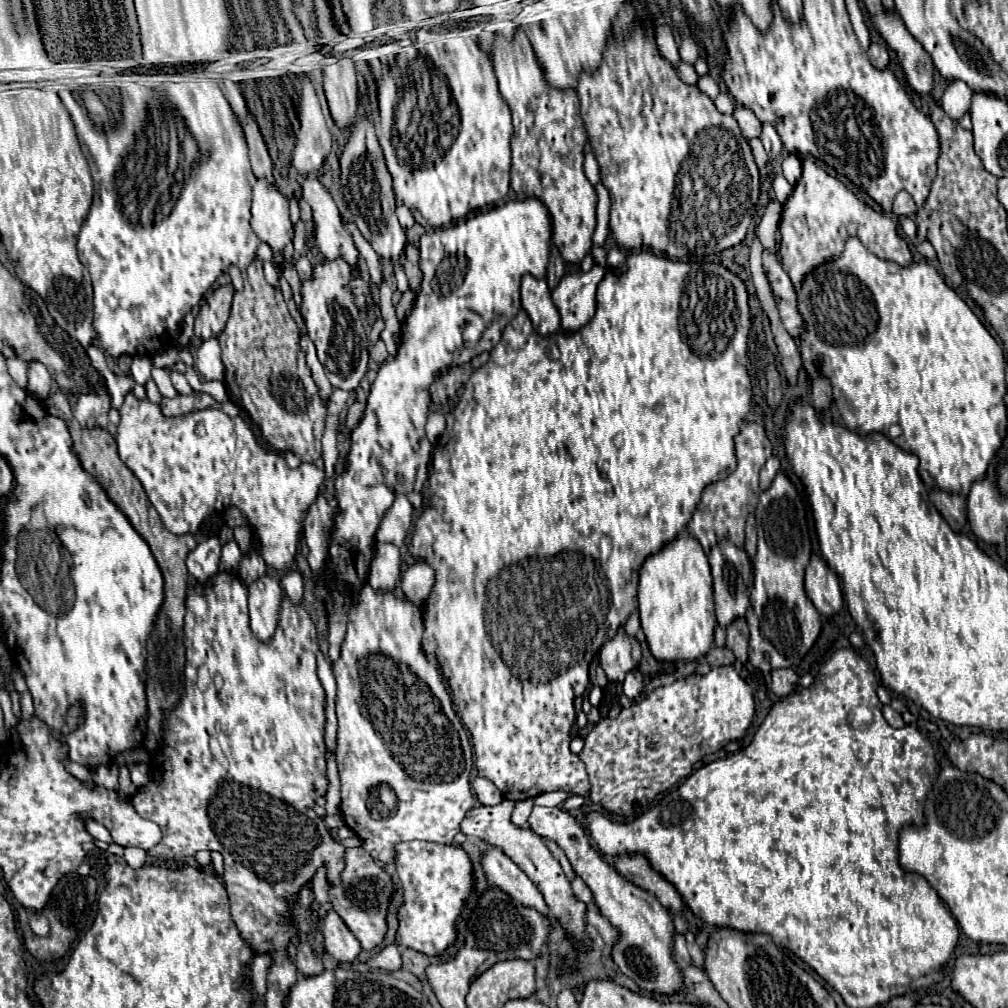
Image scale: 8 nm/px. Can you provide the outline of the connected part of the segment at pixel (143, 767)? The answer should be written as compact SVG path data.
M136 763L136 765L132 765L130 775L132 775L132 783L138 785L138 787L142 787L142 785L146 785L150 781L150 765Z

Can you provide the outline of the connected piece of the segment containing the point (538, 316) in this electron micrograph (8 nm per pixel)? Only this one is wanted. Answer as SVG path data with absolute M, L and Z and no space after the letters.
M532 275L522 277L522 307L526 309L532 327L548 337L560 329L560 315L552 303L550 289L544 279L536 279Z

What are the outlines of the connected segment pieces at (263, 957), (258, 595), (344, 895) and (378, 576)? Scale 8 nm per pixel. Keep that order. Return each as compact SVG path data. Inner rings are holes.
M260 953L252 961L252 981L254 981L254 989L258 995L266 993L266 977L268 977L268 969L272 967L272 963L274 963L272 953Z
M268 575L256 579L248 587L250 627L260 641L268 641L274 635L280 601L282 601L282 587Z
M346 847L340 883L328 887L328 899L332 909L336 909L340 919L360 941L362 949L374 949L376 945L382 943L384 933L388 929L386 915L388 915L388 905L394 895L394 889L396 885L392 877L362 847Z
M376 543L374 561L370 567L368 583L376 591L394 591L400 581L400 549L392 543Z

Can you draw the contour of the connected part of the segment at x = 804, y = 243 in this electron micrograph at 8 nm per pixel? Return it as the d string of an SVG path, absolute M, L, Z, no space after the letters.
M804 159L802 177L794 185L788 201L784 203L780 235L782 241L778 255L796 291L800 291L804 277L812 273L812 269L824 265L824 261L836 259L844 251L844 245L850 237L858 237L866 249L870 249L876 257L884 261L894 261L902 267L908 267L912 263L912 251L908 243L898 235L892 217L868 207L850 189L846 189L840 179L828 175L812 159Z

